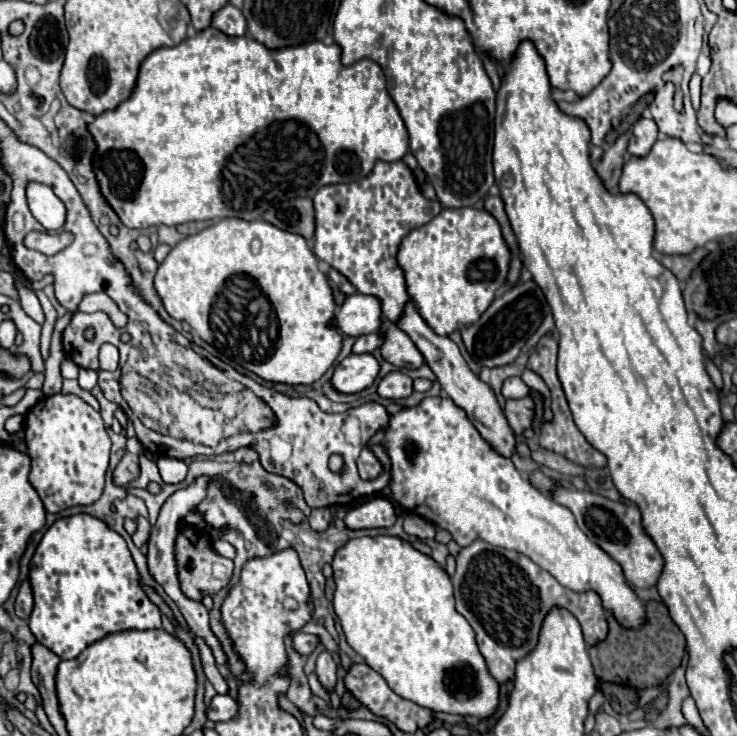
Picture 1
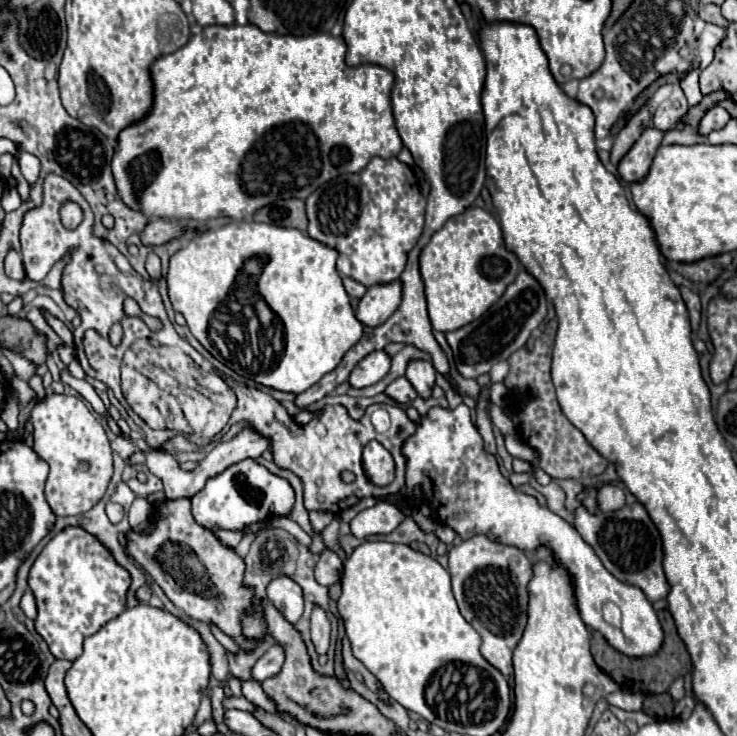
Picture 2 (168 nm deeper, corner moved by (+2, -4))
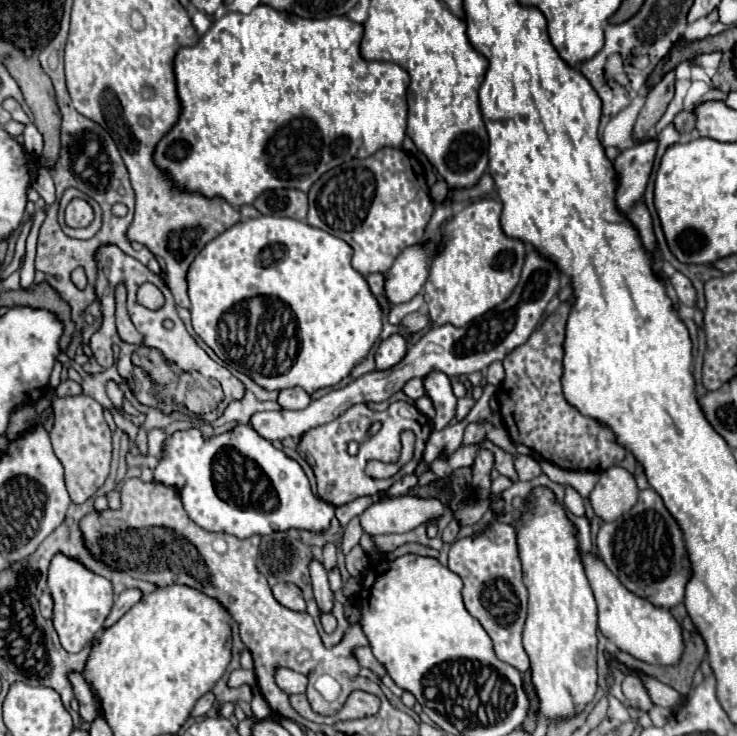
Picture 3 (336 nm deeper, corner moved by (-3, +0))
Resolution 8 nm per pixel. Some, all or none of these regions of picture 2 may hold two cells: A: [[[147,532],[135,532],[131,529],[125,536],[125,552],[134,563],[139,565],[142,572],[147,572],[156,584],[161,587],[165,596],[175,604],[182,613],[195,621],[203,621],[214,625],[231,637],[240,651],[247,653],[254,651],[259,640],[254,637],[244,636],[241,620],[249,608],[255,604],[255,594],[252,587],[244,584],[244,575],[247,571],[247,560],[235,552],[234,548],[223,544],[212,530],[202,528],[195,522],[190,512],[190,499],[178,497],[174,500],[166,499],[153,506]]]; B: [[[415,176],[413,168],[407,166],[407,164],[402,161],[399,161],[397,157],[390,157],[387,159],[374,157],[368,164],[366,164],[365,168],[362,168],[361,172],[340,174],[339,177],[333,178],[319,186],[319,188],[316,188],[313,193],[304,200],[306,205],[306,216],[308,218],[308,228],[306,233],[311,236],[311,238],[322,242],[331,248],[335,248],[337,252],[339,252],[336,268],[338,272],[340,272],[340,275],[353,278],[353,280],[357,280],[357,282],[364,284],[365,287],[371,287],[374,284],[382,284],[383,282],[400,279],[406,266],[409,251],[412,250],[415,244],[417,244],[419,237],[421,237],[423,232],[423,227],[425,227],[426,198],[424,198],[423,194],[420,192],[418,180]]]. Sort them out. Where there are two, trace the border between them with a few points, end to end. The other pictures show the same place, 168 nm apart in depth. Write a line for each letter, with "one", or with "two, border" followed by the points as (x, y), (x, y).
A: one
B: one

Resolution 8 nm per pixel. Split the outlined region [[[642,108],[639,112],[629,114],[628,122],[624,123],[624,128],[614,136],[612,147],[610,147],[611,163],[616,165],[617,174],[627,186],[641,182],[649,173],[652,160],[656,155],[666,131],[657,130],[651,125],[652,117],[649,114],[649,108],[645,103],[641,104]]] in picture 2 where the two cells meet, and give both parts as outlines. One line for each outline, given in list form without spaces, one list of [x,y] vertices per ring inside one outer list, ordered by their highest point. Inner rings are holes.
[[[645,103],[641,104],[642,108],[639,112],[629,114],[628,122],[624,123],[624,128],[614,136],[612,147],[610,147],[610,159],[614,165],[621,161],[628,150],[637,142],[642,132],[650,128],[652,117],[649,114],[649,108]]]
[[[650,125],[642,132],[633,147],[625,153],[621,161],[616,164],[617,174],[627,186],[641,182],[649,173],[652,160],[656,155],[666,131],[657,130]]]

